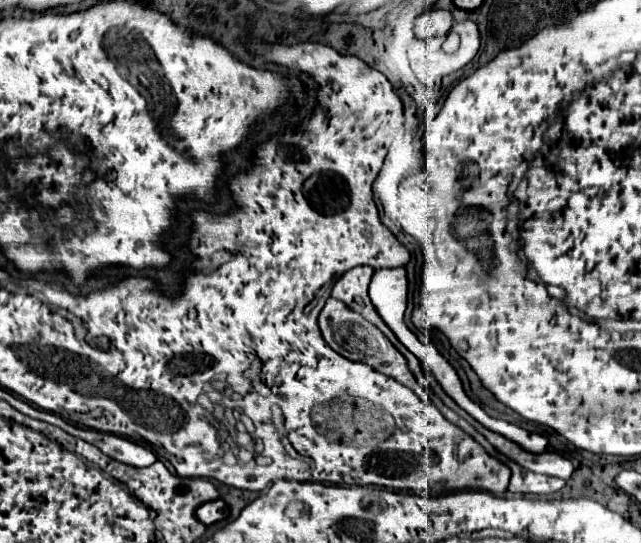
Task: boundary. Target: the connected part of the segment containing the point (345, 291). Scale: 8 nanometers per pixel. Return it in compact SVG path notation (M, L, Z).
M357 266L349 270L335 282L331 296L347 304L351 310L359 312L363 318L369 318L369 322L373 322L375 326L385 326L385 322L379 318L367 296L371 276L373 276L371 266Z

